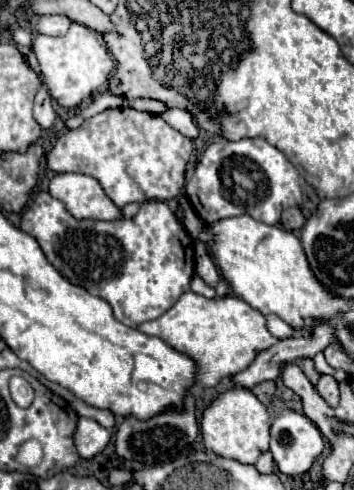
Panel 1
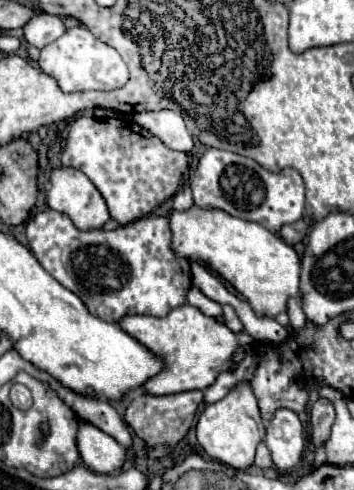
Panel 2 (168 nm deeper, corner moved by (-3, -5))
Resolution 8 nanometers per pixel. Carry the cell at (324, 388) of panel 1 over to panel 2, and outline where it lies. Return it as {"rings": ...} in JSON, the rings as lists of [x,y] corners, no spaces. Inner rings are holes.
{"rings":[[[318,399],[312,409],[310,409],[310,441],[316,447],[316,459],[314,459],[314,467],[320,467],[326,463],[326,439],[330,435],[330,427],[334,423],[334,407],[328,399]]]}

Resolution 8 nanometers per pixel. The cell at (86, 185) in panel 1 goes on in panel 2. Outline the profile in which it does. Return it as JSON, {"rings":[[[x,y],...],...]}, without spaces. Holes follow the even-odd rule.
{"rings":[[[58,167],[50,173],[50,189],[46,193],[46,201],[48,201],[50,209],[66,213],[80,231],[100,229],[110,219],[106,201],[100,195],[100,191],[94,187],[94,183],[82,171],[72,169],[72,167]]]}

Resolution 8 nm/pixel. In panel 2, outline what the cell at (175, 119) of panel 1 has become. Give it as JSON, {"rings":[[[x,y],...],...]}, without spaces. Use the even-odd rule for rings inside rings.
{"rings":[[[142,111],[134,115],[134,121],[140,123],[140,127],[148,129],[152,135],[156,135],[168,149],[190,153],[192,135],[184,125],[182,115],[176,115],[176,111]]]}

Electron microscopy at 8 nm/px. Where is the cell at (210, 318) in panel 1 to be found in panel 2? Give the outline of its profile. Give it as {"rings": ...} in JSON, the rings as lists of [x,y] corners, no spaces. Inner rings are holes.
{"rings":[[[180,305],[172,309],[166,317],[128,315],[120,319],[118,325],[164,361],[162,371],[142,385],[148,395],[172,395],[192,389],[206,389],[216,381],[218,373],[230,371],[232,355],[238,345],[250,347],[254,343],[254,339],[246,331],[234,333],[224,323],[218,323],[216,319],[204,315],[192,305]]]}

